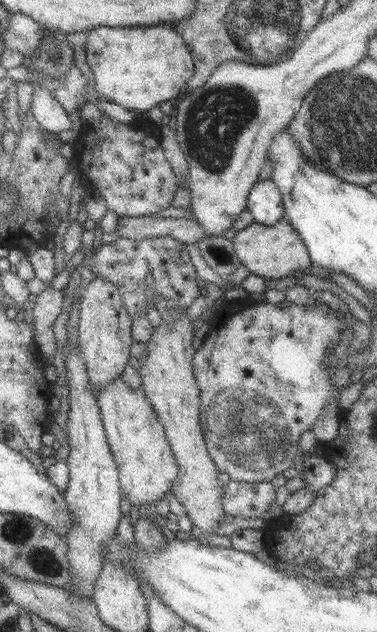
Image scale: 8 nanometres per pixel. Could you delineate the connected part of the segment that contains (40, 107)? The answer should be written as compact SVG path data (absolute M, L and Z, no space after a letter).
M44 87L34 91L30 112L43 130L59 133L71 129L68 111Z

